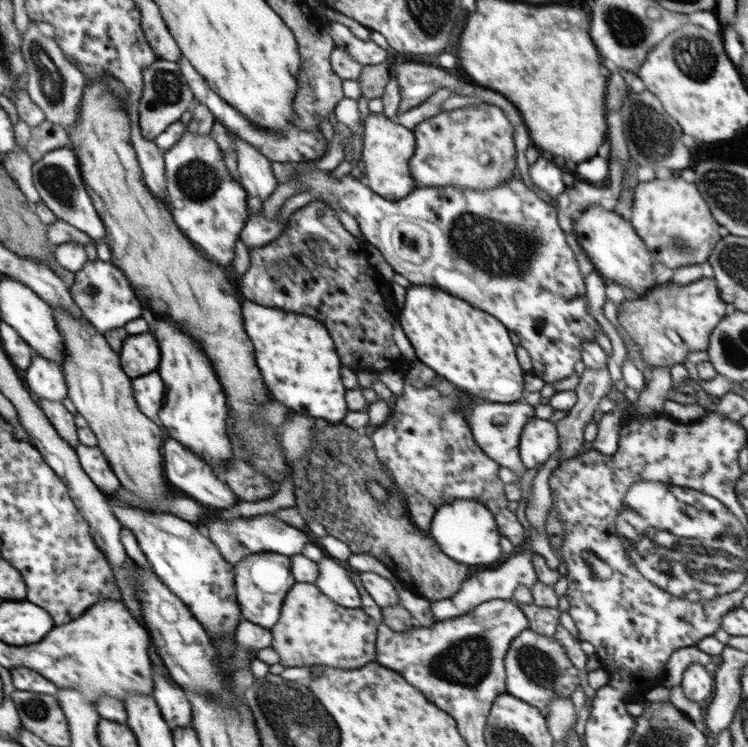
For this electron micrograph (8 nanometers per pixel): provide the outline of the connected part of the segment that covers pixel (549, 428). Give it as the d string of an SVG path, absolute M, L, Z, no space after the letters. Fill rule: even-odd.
M533 417L524 425L519 438L519 455L528 469L540 469L558 449L559 434L552 420Z

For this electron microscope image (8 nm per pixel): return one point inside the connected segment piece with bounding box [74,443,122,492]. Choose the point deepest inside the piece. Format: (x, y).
(95, 464)

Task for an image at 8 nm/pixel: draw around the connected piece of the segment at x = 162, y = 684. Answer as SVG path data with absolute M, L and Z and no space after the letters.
M153 666L152 684L154 684L152 695L171 730L191 726L192 705L187 699L186 692L172 679L172 676L164 677L164 673Z

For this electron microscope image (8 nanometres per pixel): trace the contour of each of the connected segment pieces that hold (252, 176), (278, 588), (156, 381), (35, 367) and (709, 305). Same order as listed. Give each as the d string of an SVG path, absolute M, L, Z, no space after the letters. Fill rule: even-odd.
M235 132L232 135L232 144L238 156L238 173L241 185L250 197L260 197L264 202L276 191L279 182L274 177L272 162L266 159L261 152L252 145L240 139Z
M260 552L245 556L244 560L233 565L233 569L242 618L261 628L272 629L278 623L285 596L295 583L290 557L276 552Z
M158 371L131 379L131 383L140 412L160 424L158 416L165 400L165 384Z
M34 355L26 370L26 384L38 398L61 401L67 398L68 387L61 364Z
M702 278L687 286L680 286L672 282L658 284L643 298L634 301L625 300L621 309L617 318L642 350L643 359L652 367L667 366L670 368L682 363L688 353L708 350L712 331L730 311L727 302L720 298L719 288L712 278Z

